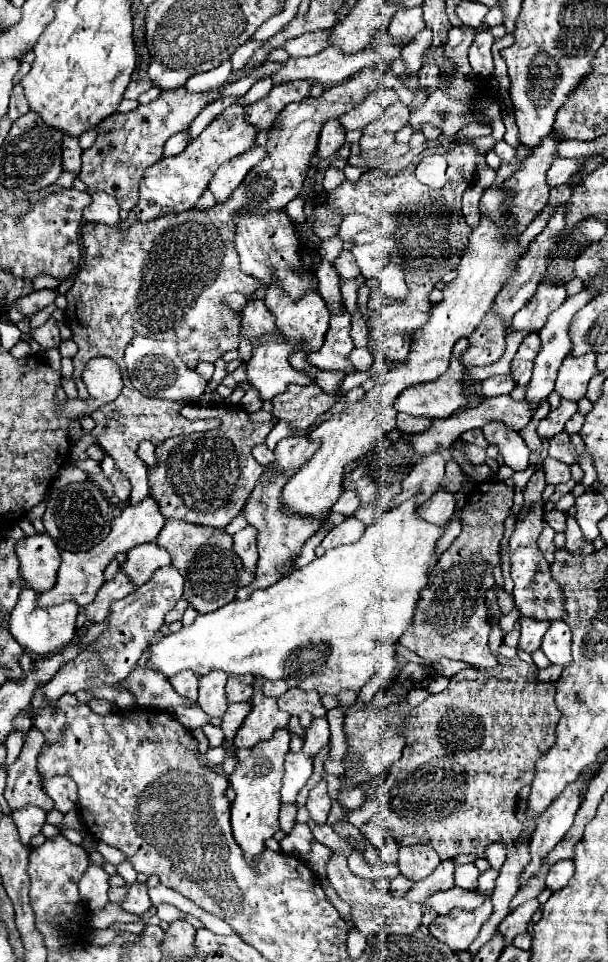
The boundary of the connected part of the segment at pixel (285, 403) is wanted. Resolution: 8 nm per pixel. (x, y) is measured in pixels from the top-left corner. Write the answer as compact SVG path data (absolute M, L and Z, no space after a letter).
M291 384L283 394L277 394L273 398L273 414L279 420L291 422L293 428L307 430L335 402L335 396L321 392L317 386Z

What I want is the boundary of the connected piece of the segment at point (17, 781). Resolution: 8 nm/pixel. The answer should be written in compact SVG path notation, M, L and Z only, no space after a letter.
M31 728L25 738L19 758L13 762L13 766L9 766L5 800L11 810L23 808L27 804L41 806L45 812L49 812L53 808L51 798L43 792L43 786L41 786L43 778L37 770L37 758L41 754L43 746L45 746L43 732Z

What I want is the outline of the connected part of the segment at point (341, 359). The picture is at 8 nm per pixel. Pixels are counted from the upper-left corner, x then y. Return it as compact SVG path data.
M345 312L341 316L333 314L331 322L329 322L329 330L325 334L325 344L321 350L309 354L309 364L317 366L321 370L343 372L345 376L357 372L349 360L349 352L355 348L349 332L351 332L349 312Z

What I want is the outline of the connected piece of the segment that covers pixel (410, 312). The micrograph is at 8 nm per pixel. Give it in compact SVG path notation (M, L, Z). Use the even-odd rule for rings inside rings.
M457 138L455 140L455 148L451 150L451 152L447 152L445 154L445 158L447 158L447 184L441 188L441 190L433 190L433 188L429 188L429 186L425 186L425 184L421 184L417 178L415 178L415 162L411 164L411 166L407 166L405 170L401 170L399 174L395 174L395 176L385 176L383 178L383 172L381 170L369 170L369 172L365 172L363 176L361 176L361 180L359 182L343 182L339 188L335 188L335 190L331 190L329 194L327 194L327 202L323 202L323 204L319 204L317 208L315 208L315 222L313 222L313 232L321 238L321 240L329 240L329 238L333 238L333 236L337 236L337 230L339 230L339 226L341 226L341 222L343 222L343 218L345 216L349 216L349 214L365 214L365 216L369 216L371 220L375 220L377 224L381 224L381 230L383 232L387 232L389 234L389 238L391 238L391 262L389 264L397 264L401 270L403 270L403 274L405 274L405 280L407 280L407 286L409 286L409 298L407 300L396 300L396 302L401 304L391 304L391 296L387 296L381 288L379 288L380 292L382 292L382 296L379 293L374 293L376 295L372 296L372 300L368 301L368 310L369 314L369 325L371 327L371 338L376 343L377 348L379 350L383 350L383 354L385 354L385 358L387 358L387 362L389 364L397 364L397 362L405 362L407 360L407 354L409 354L409 348L411 348L411 338L413 338L413 332L415 330L419 330L419 326L423 326L425 322L427 322L427 318L431 316L431 306L435 306L431 300L429 300L429 292L435 288L435 284L443 278L443 272L447 272L447 270L455 270L455 266L459 264L459 258L461 258L461 254L463 254L463 250L465 250L465 246L467 246L467 236L471 234L471 228L465 224L465 218L463 218L463 214L461 214L461 194L465 192L465 188L467 186L471 186L473 184L473 170L477 168L477 158L481 158L481 154L477 152L477 148L473 146L473 142L471 140L465 140L465 138Z

